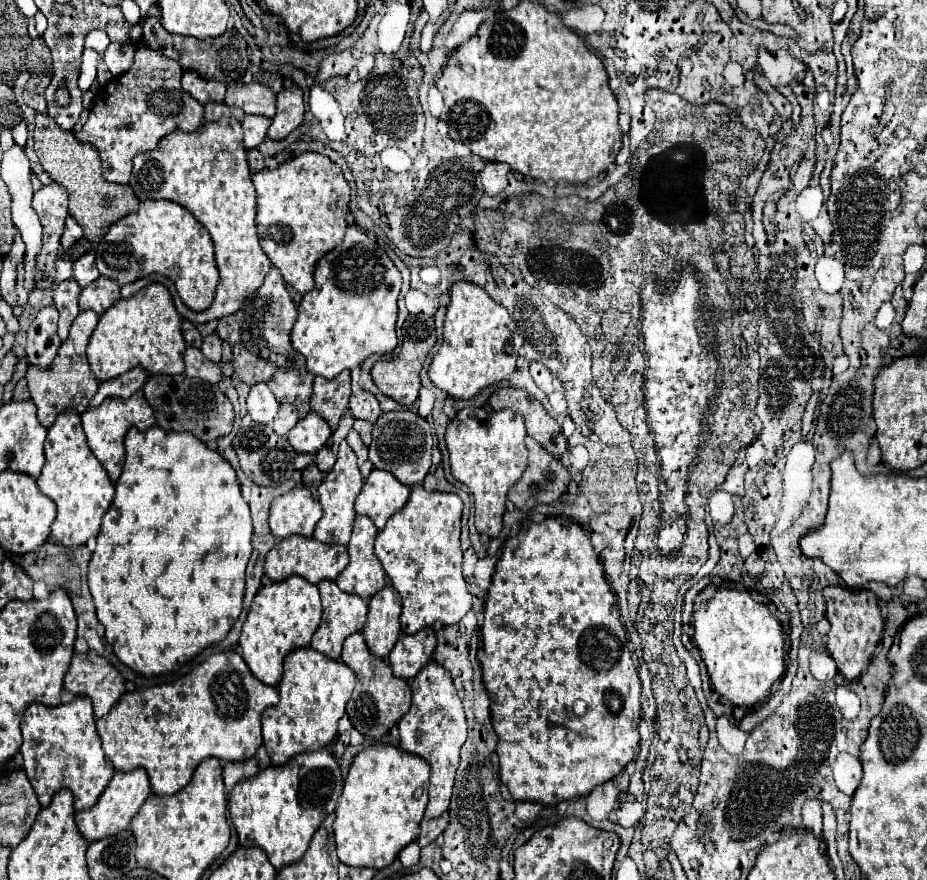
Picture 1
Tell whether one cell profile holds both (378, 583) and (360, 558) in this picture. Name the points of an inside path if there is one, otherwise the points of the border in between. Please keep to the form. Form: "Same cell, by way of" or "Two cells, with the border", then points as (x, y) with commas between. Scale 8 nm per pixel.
Same cell, by way of (379, 582)

